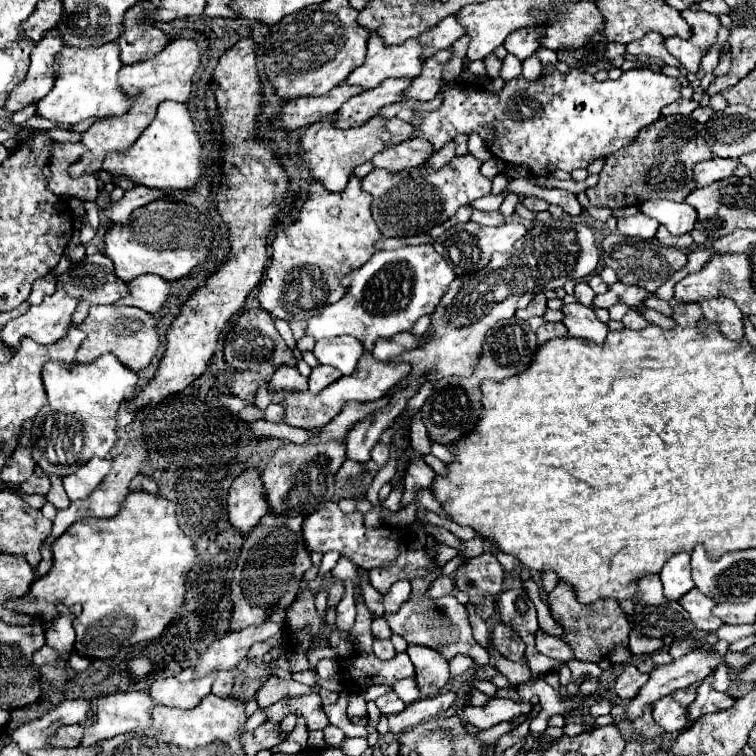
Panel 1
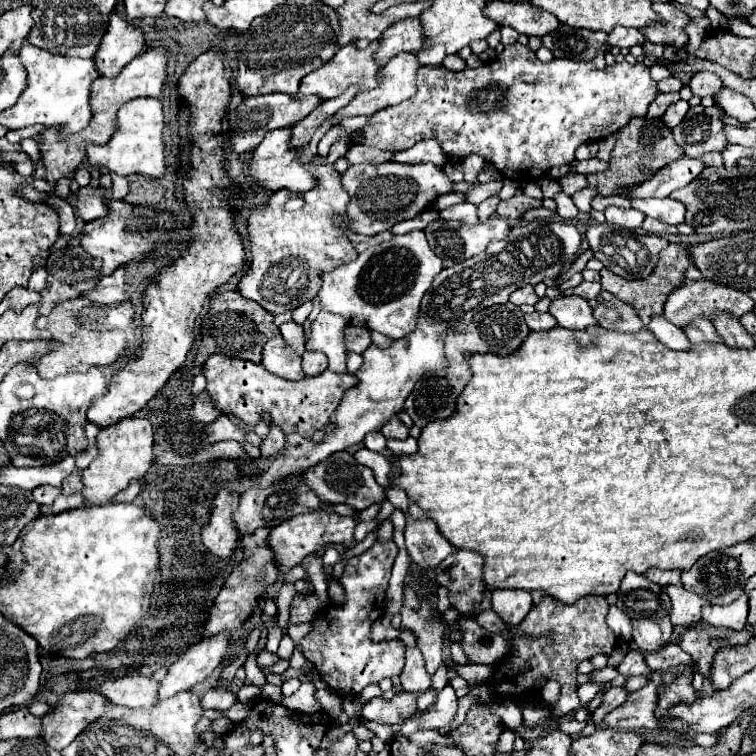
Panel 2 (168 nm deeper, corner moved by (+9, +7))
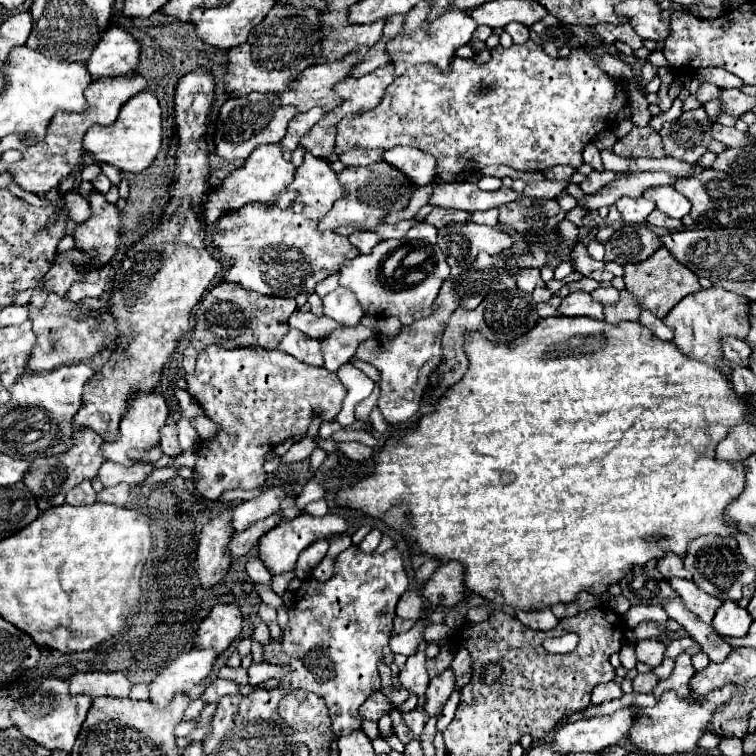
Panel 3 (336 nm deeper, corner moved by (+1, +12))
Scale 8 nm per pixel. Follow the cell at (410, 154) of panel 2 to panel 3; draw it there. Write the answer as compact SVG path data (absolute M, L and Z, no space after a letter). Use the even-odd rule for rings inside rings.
M398 146L398 148L386 150L382 160L396 166L398 170L402 170L418 186L424 186L432 178L436 178L436 158L428 156L426 152L420 152L416 148Z

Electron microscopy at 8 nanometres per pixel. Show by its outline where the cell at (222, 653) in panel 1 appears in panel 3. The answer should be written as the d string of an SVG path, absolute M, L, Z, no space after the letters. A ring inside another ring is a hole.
M214 648L206 650L192 650L178 660L170 662L160 676L150 686L150 700L156 706L166 706L174 692L190 690L194 684L202 682L210 672L218 658Z

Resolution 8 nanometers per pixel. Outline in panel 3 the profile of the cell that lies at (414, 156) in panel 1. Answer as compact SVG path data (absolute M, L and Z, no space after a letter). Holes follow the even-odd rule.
M352 148L344 154L340 154L340 160L346 164L346 166L368 166L368 164L374 164L380 160L380 156L384 154L382 148Z

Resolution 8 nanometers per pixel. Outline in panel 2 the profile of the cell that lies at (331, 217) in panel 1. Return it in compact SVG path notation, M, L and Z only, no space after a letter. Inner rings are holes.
M308 165L308 171L316 179L316 187L302 193L304 207L286 211L286 201L280 193L274 193L266 207L254 209L248 217L246 229L252 241L252 265L240 277L238 291L274 315L294 311L304 301L314 299L322 285L322 273L350 263L358 255L346 239L346 231L334 227L332 221L332 213L346 213L348 205L340 173L332 165Z

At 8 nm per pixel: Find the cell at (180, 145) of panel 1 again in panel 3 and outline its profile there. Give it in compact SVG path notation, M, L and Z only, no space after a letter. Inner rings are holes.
M144 90L132 96L120 110L116 124L92 126L84 136L84 150L94 162L106 162L126 172L144 172L158 156L162 148L162 108L158 98Z

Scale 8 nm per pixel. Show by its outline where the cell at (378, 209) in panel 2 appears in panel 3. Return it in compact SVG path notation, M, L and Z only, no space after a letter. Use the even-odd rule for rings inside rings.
M376 162L370 166L350 166L344 168L338 174L340 184L348 190L348 196L344 200L338 200L332 210L320 220L322 230L336 230L340 226L350 226L350 228L374 228L384 224L384 218L390 212L404 210L414 194L414 186L410 184L408 176L404 176L398 168L392 168L390 164Z

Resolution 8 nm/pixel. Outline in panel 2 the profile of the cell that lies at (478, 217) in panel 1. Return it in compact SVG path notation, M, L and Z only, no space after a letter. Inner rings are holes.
M458 203L458 205L452 205L444 211L440 211L440 217L442 219L456 219L460 223L478 223L478 217L476 217L476 205L472 203Z

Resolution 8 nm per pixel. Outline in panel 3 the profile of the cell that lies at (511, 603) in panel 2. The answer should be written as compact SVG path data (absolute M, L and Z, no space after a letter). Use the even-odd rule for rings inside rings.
M550 608L534 610L534 612L516 610L516 618L518 618L524 626L536 628L536 630L550 630L550 628L554 628L559 621L559 619L550 612Z

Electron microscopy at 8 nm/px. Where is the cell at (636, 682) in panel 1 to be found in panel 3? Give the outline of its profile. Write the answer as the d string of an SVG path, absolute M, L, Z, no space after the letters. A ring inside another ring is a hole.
M656 638L642 640L642 642L636 644L636 660L654 668L664 660L664 650L666 650L664 642L660 642Z

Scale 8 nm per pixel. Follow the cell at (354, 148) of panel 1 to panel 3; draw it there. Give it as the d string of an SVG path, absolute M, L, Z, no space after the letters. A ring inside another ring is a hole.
M266 144L256 148L246 158L246 164L232 172L220 188L210 192L208 202L204 204L204 220L206 222L216 222L218 220L218 206L224 204L226 210L238 210L248 202L274 202L282 208L282 204L293 204L296 200L293 191L288 190L288 184L292 184L296 174L296 166L288 160L284 160L280 152L280 144Z

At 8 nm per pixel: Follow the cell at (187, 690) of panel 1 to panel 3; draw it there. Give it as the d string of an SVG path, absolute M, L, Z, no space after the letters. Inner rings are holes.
M80 672L70 678L72 694L88 694L92 698L100 696L128 698L132 686L134 684L122 672Z

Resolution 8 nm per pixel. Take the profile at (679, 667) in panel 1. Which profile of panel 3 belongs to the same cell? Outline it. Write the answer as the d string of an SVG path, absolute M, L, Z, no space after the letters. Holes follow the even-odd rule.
M624 706L610 716L564 724L554 732L554 750L560 754L600 752L626 738L634 716L636 712L632 712L632 706Z

